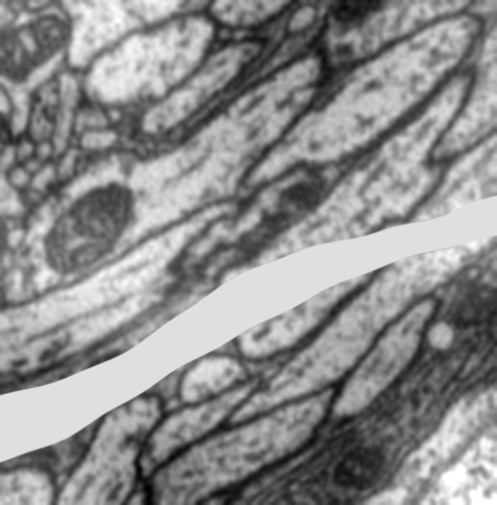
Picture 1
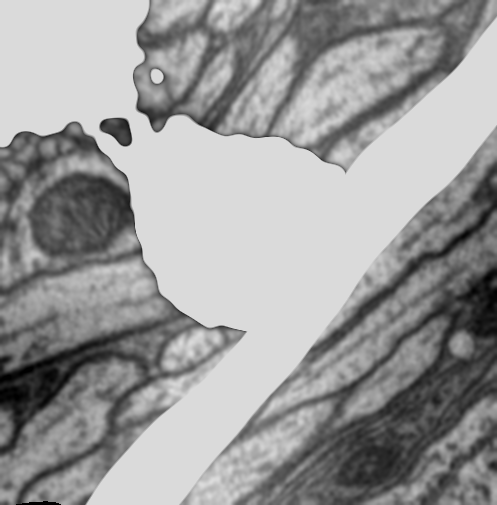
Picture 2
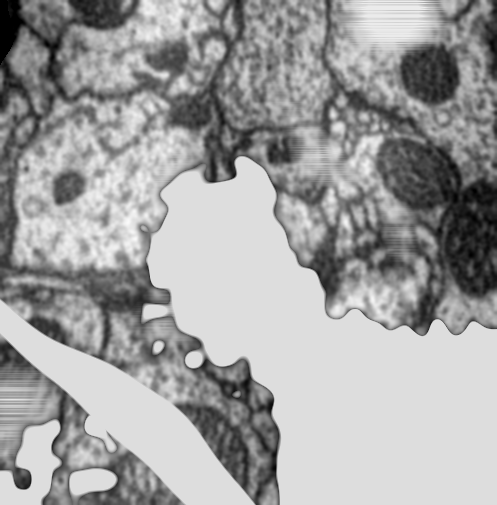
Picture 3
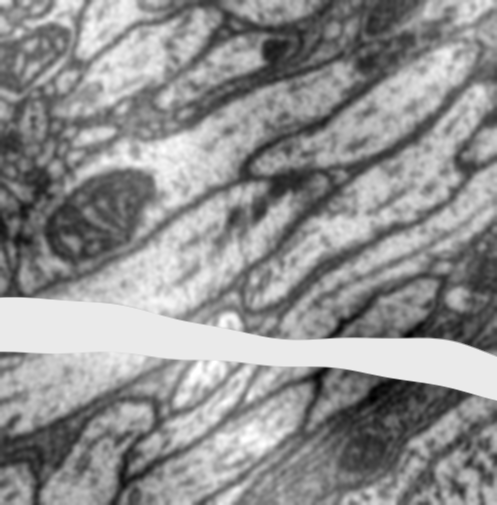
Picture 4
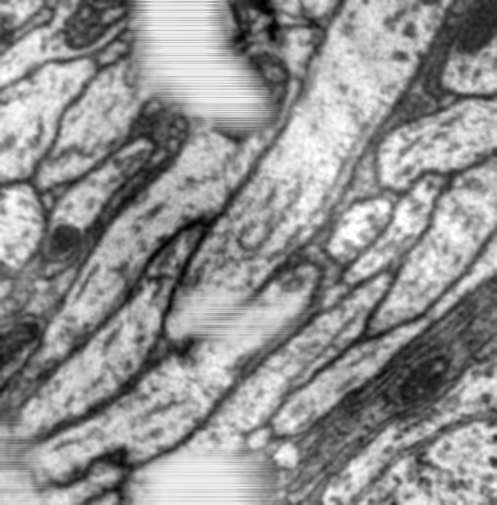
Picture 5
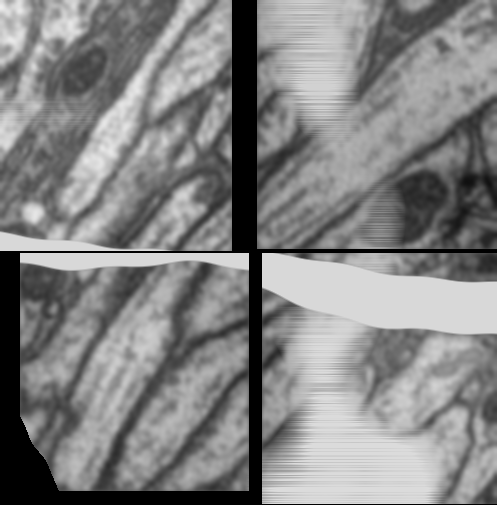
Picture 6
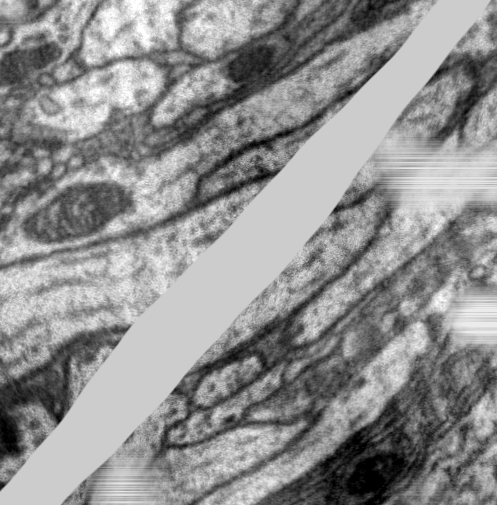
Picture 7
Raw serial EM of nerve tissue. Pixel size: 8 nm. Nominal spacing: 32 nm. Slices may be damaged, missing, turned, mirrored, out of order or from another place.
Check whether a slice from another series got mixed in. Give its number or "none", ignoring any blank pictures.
3

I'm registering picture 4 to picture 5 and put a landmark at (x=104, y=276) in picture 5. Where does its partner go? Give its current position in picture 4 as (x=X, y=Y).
(x=305, y=95)

